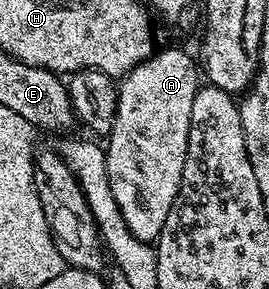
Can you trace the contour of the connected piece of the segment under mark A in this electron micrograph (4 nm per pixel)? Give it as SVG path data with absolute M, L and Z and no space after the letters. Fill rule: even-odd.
M159 48L118 85L116 119L108 135L110 142L104 145L106 184L110 186L109 200L120 209L124 225L141 241L157 242L178 194L188 151L192 99L200 88L196 61L195 65L182 49Z

